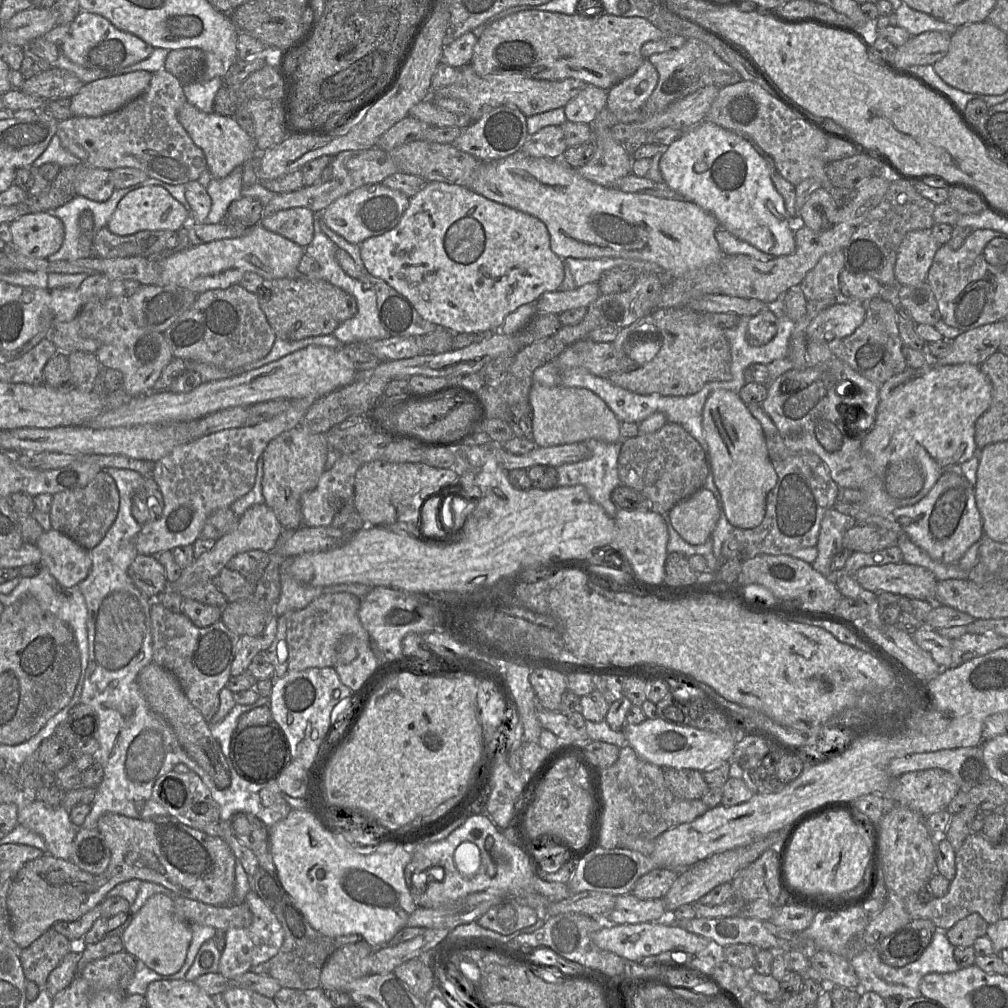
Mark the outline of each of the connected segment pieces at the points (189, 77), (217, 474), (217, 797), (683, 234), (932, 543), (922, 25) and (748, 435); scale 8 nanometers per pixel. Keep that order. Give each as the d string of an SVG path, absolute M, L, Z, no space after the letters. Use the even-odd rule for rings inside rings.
M198 48L171 50L167 54L164 69L175 76L182 85L200 78L205 52Z
M317 398L290 400L286 411L268 421L253 426L224 429L176 446L159 461L133 459L122 455L72 455L57 452L13 454L21 466L35 470L52 470L75 461L95 462L107 468L132 469L143 476L152 476L158 485L164 508L161 516L142 525L136 536L139 554L155 555L162 551L192 545L199 537L208 516L215 510L229 508L254 486L257 461L271 440L285 431L301 425L302 420Z
M261 705L243 713L237 722L237 726L230 739L230 751L228 767L231 774L231 783L225 789L218 788L210 775L201 768L195 770L205 786L210 791L212 798L220 806L220 819L229 820L238 812L248 812L259 818L268 828L287 817L292 808L282 797L282 791L277 778L291 761L288 743L282 730L272 717L269 705Z
M518 151L499 160L481 161L478 169L471 176L471 184L469 188L490 200L504 204L540 219L548 230L551 250L560 258L573 257L581 259L594 259L609 257L641 260L659 265L667 273L668 277L680 277L714 264L724 256L724 253L721 251L715 238L715 232L718 228L720 228L718 221L712 214L706 212L695 203L686 201L682 198L658 198L647 194L623 192L614 187L605 187L585 179L576 171L575 168L565 164L560 159L531 157L524 154L522 151Z
M950 471L944 472L919 502L896 508L892 518L902 526L914 544L932 559L944 564L958 564L965 552L984 534L974 486L963 474Z
M904 3L896 10L893 10L893 13L896 18L896 25L907 30L911 36L928 31L954 33L957 28L941 19L913 10Z
M725 389L715 390L708 396L702 417L714 483L720 492L726 518L734 528L755 528L763 521L766 497L777 481L763 429L739 394Z

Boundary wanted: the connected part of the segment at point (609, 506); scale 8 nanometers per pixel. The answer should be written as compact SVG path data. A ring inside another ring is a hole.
M589 439L584 443L591 452L590 458L556 467L559 476L557 487L583 485L591 498L614 519L619 508L613 503L611 494L616 487L621 485L618 473L618 458L622 441L605 443L596 439Z

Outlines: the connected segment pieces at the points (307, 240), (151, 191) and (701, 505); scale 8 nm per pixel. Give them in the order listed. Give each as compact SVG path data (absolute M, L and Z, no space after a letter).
M305 207L277 211L262 218L260 224L303 248L311 243L314 236L314 213Z
M145 186L126 194L118 203L107 228L114 234L125 236L141 230L171 230L179 232L190 222L190 211L160 186Z
M702 487L668 512L676 532L691 545L702 545L711 536L720 512L714 494Z

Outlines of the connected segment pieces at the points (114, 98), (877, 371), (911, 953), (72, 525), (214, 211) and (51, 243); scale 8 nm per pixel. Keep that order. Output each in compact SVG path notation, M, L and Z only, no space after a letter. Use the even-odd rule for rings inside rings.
M139 70L98 79L71 97L72 116L98 117L125 106L149 86L152 73Z
M879 296L867 302L865 319L852 334L833 340L828 345L835 357L878 385L907 368L902 353L903 342L896 322L896 310L891 302Z
M913 918L875 945L879 959L895 968L916 961L930 944L936 929L928 919Z
M106 471L99 472L83 488L59 492L52 497L49 512L52 529L71 538L88 551L104 538L108 529L114 523L119 509L119 492L116 483Z
M237 168L224 178L211 178L206 189L211 198L206 223L221 223L229 205L242 196L242 169Z
M51 212L28 213L9 224L11 245L31 258L47 259L64 240L64 225Z

